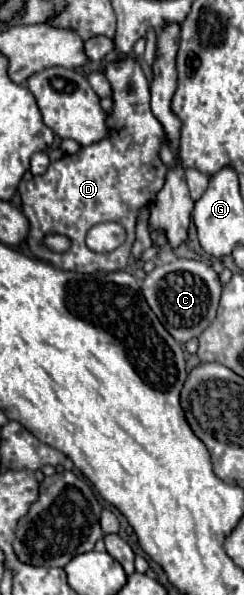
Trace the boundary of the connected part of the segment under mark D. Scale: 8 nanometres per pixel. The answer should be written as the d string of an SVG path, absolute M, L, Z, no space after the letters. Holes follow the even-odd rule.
M133 57L111 61L105 67L105 77L113 89L113 107L107 113L107 127L113 133L97 143L81 147L73 155L53 161L45 175L33 177L27 183L21 181L19 185L23 215L29 219L27 247L37 259L63 271L95 273L125 269L131 257L139 213L155 201L167 177L167 167L159 155L167 133L151 113L149 81L139 61ZM105 221L123 225L127 239L115 251L95 253L85 245L85 235L93 225ZM49 233L67 235L71 239L71 249L65 255L41 255L41 237Z

